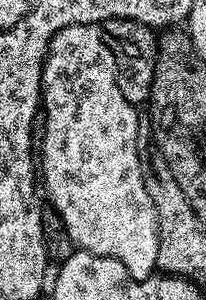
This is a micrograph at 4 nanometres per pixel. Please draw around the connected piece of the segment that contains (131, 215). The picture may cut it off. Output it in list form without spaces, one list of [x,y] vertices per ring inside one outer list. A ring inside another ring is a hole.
[[[65,23],[53,32],[46,47],[48,57],[42,60],[40,70],[44,145],[38,148],[39,155],[44,155],[38,160],[43,191],[48,191],[48,200],[56,207],[77,249],[114,258],[126,266],[134,279],[147,280],[157,271],[160,227],[156,207],[146,190],[140,144],[136,141],[140,136],[137,105],[126,102],[122,90],[118,90],[114,54],[106,46],[101,25]]]

